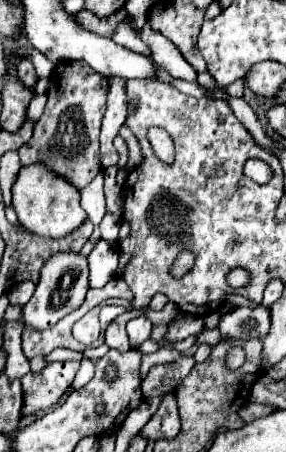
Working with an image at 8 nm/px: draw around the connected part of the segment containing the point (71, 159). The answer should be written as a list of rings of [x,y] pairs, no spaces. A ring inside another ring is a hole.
[[[68,60],[54,66],[54,72],[50,74],[46,110],[36,122],[34,136],[30,138],[30,142],[18,150],[22,166],[42,162],[50,170],[72,182],[78,190],[90,184],[100,172],[98,136],[106,110],[106,96],[108,78],[88,68],[86,62]]]

